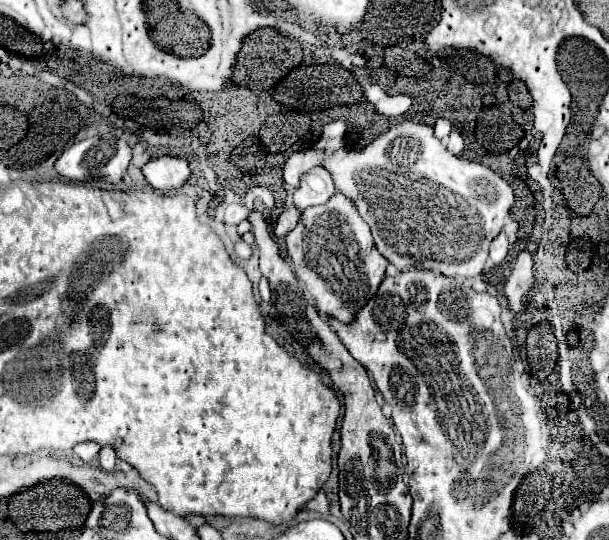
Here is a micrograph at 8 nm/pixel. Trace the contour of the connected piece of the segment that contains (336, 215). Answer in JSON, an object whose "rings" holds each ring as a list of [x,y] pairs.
{"rings":[[[334,195],[324,205],[308,207],[298,225],[284,239],[296,277],[306,285],[322,315],[332,315],[350,323],[376,293],[388,261],[374,249],[370,227],[360,219],[356,207],[342,195]]]}

